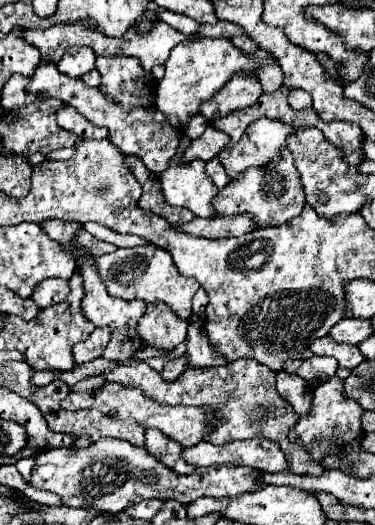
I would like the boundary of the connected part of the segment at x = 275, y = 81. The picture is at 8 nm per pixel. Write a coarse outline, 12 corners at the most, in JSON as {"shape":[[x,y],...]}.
{"shape":[[267,65],[259,71],[263,93],[281,87],[283,73],[279,65]]}

